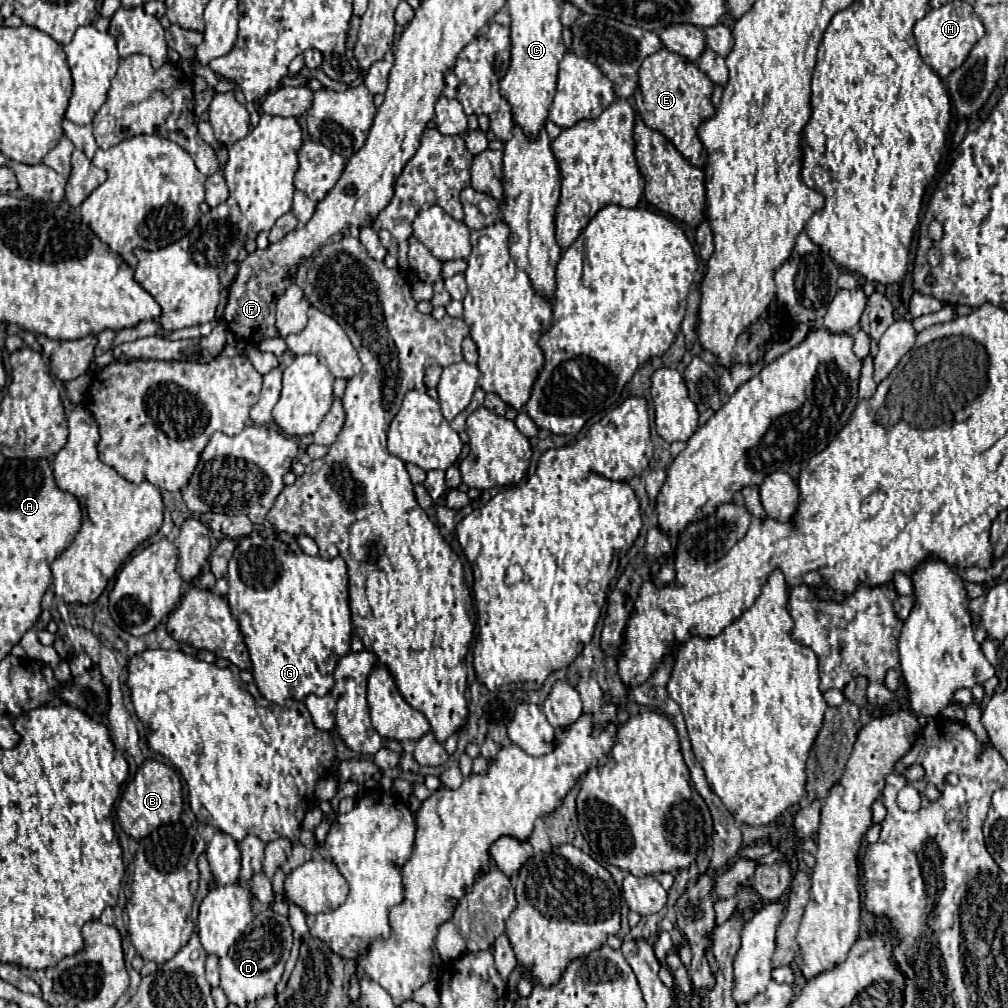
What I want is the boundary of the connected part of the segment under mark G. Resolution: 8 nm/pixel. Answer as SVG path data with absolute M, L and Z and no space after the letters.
M258 531L250 533L248 537L240 539L238 541L238 547L228 563L227 571L228 585L230 585L230 591L228 591L228 603L230 603L230 611L232 611L232 617L236 617L238 625L240 625L240 631L244 635L244 641L246 641L246 647L248 647L248 653L250 653L250 659L252 659L252 673L254 673L254 681L260 689L260 693L276 703L276 705L284 705L286 699L296 699L296 701L302 701L306 699L308 695L318 695L318 697L324 697L326 693L330 693L332 685L334 685L334 677L332 677L332 671L336 667L336 661L342 657L342 655L348 655L350 653L350 637L352 637L352 623L350 623L350 607L348 607L348 571L346 571L346 563L342 557L336 557L336 559L330 559L330 561L324 561L322 557L310 557L306 553L290 553L290 547L280 541L280 539L274 539L274 537L262 537Z

